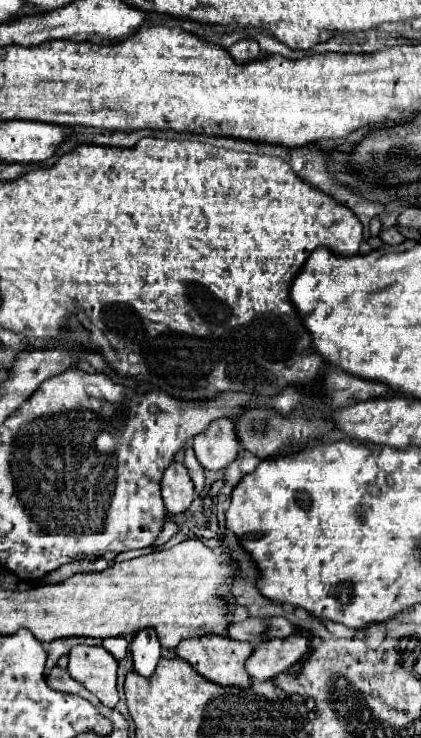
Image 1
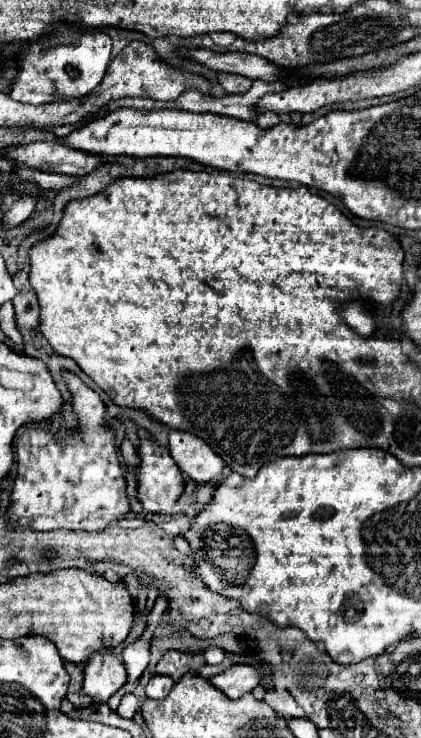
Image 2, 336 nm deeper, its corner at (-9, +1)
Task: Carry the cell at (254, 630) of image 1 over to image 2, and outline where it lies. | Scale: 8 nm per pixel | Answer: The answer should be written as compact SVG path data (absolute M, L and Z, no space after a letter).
M208 647L208 649L204 651L204 661L206 661L206 665L218 665L218 663L224 661L224 657L226 657L226 651L222 651L222 649L218 649L218 647Z

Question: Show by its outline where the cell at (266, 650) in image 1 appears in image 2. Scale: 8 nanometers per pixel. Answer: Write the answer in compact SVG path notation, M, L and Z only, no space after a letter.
M232 665L226 671L212 675L208 681L226 697L238 699L244 693L250 693L260 683L260 673L252 665Z

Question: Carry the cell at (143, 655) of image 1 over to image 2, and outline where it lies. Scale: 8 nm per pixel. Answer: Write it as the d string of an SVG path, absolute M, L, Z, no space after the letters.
M154 675L154 677L150 677L150 681L146 685L146 697L148 699L164 699L170 693L172 685L174 685L174 681L170 681L170 677Z

